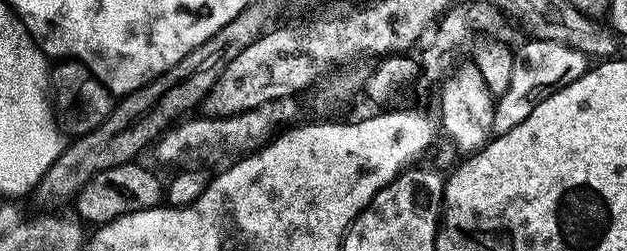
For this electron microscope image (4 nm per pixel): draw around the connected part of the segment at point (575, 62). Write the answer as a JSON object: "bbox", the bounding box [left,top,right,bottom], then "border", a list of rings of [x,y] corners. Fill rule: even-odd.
{"bbox":[493,38,591,135],"border":[[[530,38],[528,42],[521,48],[516,48],[511,85],[507,85],[507,93],[500,95],[496,102],[493,130],[497,135],[515,129],[515,125],[522,123],[531,113],[531,109],[535,109],[535,105],[539,105],[539,101],[543,101],[546,95],[583,77],[583,73],[591,66],[589,56],[575,50],[574,47],[569,47],[566,43],[534,38]]]}

